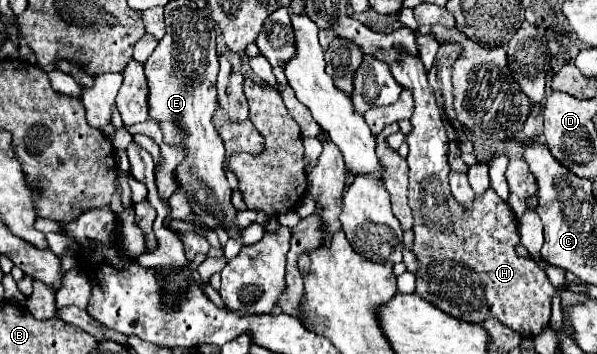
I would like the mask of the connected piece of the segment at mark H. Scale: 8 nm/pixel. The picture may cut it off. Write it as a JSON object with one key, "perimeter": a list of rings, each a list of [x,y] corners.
{"perimeter":[[[403,56],[403,60],[391,64],[389,70],[415,98],[415,112],[411,116],[413,130],[405,138],[409,144],[407,162],[411,170],[409,206],[415,218],[415,242],[411,250],[421,262],[415,294],[459,320],[483,324],[487,318],[497,318],[523,338],[535,338],[549,326],[551,298],[557,288],[537,262],[517,256],[515,246],[521,242],[517,218],[493,188],[489,188],[485,196],[475,198],[467,216],[463,216],[463,208],[455,204],[447,188],[447,134],[421,60]]]}

